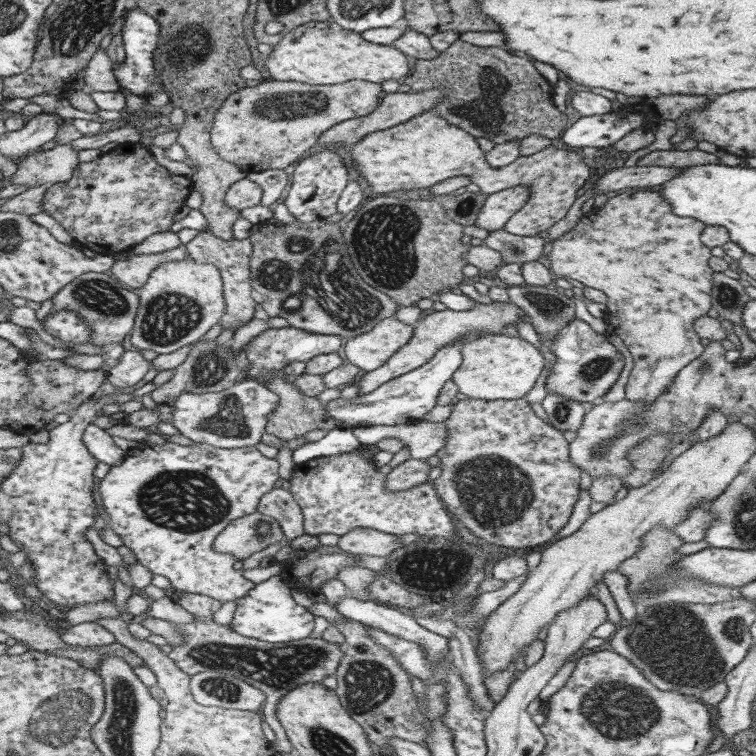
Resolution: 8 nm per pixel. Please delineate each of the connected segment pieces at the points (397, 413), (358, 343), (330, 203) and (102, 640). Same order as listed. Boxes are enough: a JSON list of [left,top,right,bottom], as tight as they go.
[[324,337,468,429],[341,316,414,370],[284,149,350,223],[61,622,116,648]]

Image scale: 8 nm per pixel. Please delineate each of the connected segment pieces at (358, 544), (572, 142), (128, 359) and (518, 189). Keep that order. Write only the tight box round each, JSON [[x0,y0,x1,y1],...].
[[337,528,402,557],[558,109,645,149],[106,350,151,390],[474,185,529,232]]

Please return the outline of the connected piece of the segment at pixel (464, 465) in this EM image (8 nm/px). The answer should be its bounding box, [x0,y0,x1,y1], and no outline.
[431,397,581,549]

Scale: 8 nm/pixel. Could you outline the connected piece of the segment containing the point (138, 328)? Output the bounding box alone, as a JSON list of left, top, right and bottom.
[130,259,226,354]

